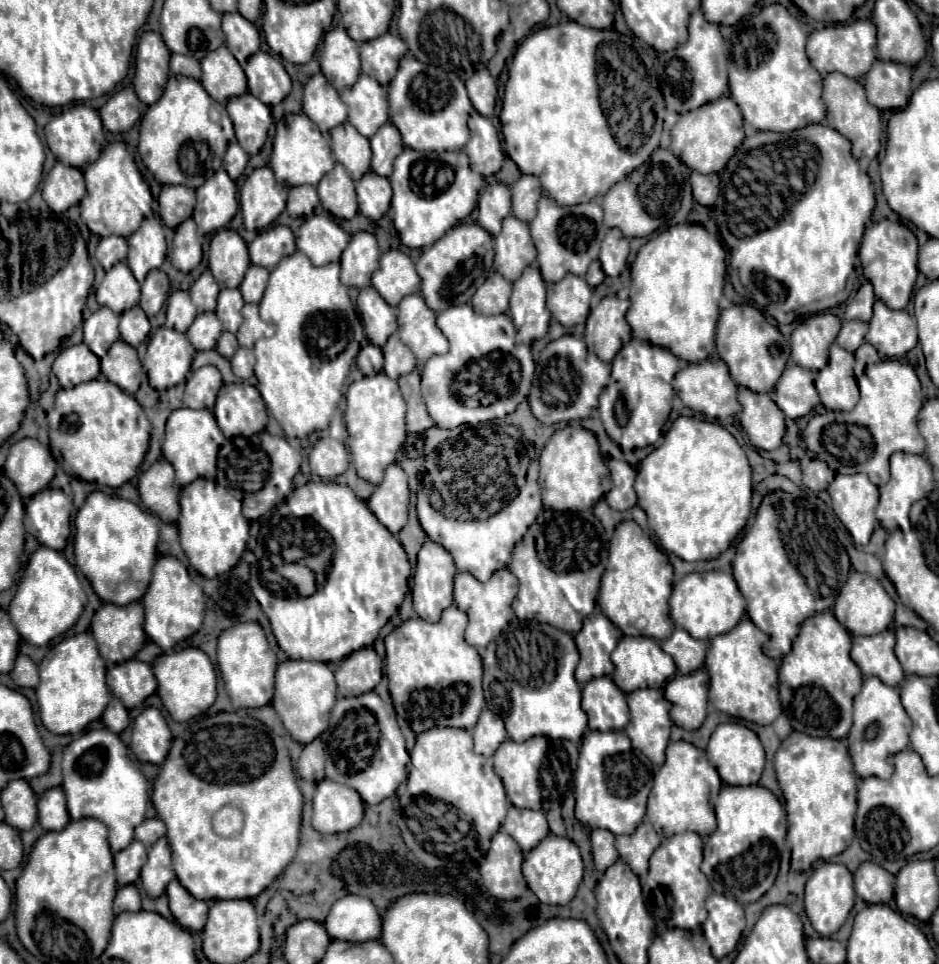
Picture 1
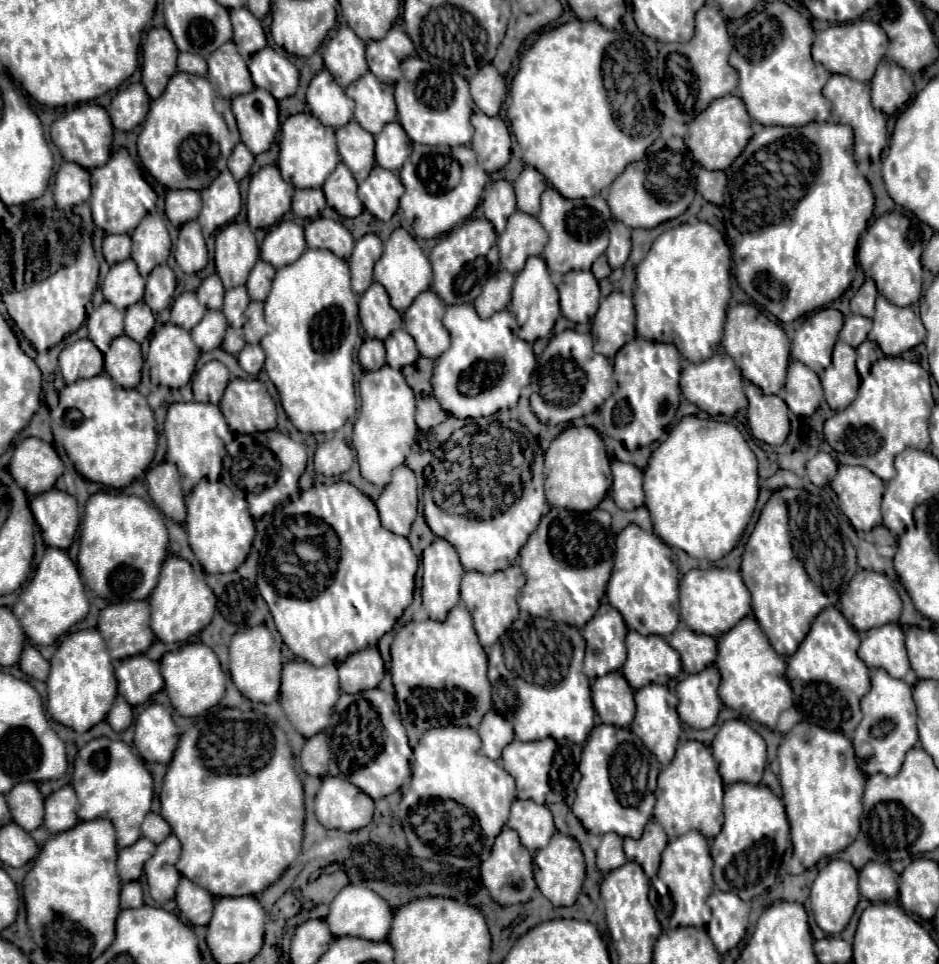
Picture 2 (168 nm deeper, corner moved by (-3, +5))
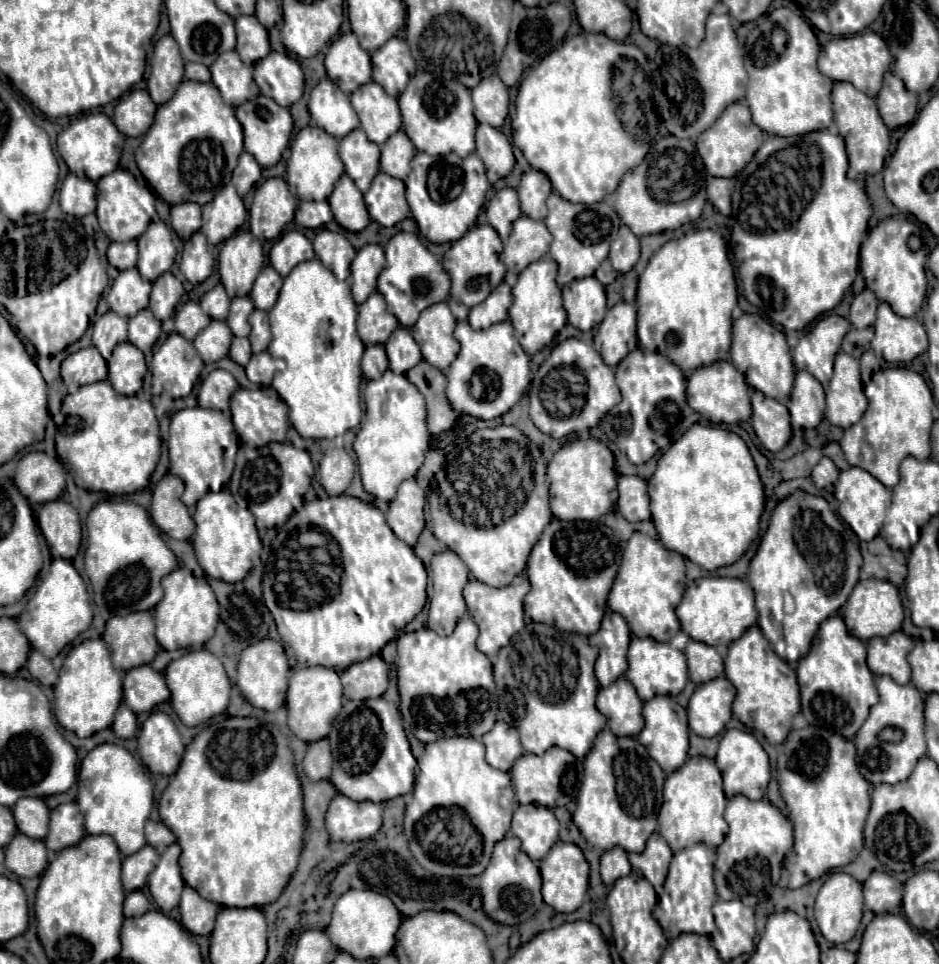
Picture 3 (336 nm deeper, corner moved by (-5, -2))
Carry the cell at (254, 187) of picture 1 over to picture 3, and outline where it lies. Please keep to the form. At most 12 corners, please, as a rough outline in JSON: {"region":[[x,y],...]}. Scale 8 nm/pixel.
{"region":[[280,177],[254,191],[250,232],[276,239],[298,199]]}

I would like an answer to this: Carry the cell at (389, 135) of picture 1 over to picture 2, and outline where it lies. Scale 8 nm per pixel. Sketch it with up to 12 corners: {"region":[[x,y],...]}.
{"region":[[398,122],[376,136],[376,162],[400,170],[410,140]]}

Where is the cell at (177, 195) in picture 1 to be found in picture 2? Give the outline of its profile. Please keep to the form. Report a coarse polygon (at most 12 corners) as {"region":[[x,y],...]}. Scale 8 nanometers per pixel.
{"region":[[168,190],[166,216],[178,228],[194,220],[202,200],[196,190]]}

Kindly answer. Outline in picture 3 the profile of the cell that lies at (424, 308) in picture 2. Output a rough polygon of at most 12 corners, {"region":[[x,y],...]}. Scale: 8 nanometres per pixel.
{"region":[[448,303],[410,329],[424,361],[448,371],[460,347]]}

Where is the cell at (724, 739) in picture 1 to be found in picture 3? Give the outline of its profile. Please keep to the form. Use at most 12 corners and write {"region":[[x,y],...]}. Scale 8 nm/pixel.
{"region":[[728,729],[716,767],[724,795],[762,799],[768,755],[752,733]]}

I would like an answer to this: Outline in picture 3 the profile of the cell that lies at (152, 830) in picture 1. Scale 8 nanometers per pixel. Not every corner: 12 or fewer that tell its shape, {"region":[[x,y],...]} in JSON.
{"region":[[146,821],[146,841],[166,851],[176,835],[156,821]]}

